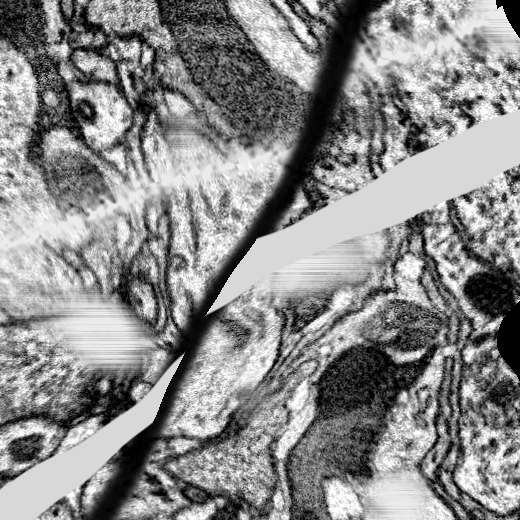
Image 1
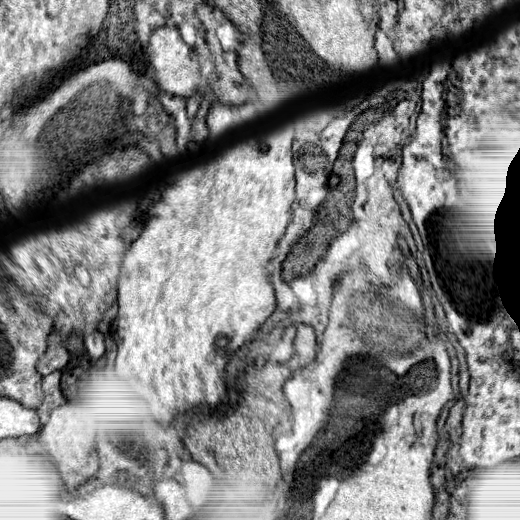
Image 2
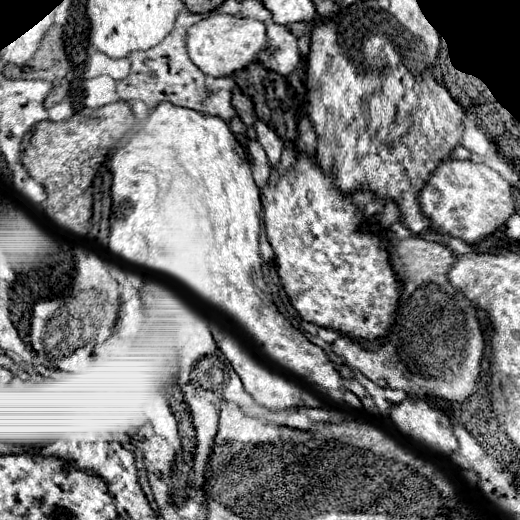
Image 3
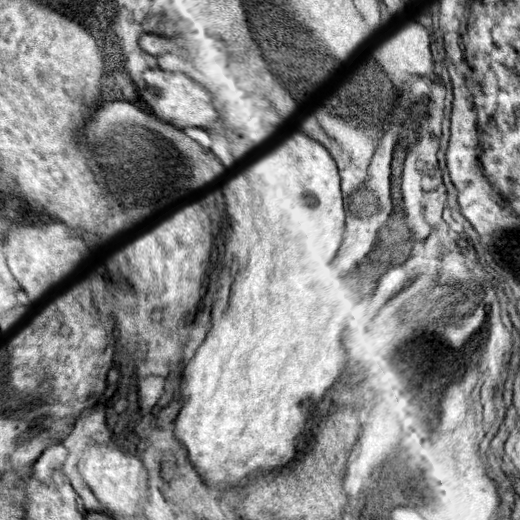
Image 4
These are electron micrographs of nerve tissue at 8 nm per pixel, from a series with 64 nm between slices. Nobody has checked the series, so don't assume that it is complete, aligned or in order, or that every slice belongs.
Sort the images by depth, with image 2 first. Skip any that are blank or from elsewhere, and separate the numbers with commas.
2, 3, 4, 1

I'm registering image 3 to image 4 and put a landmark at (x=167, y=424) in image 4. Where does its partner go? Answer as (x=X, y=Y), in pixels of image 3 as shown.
(x=235, y=126)

